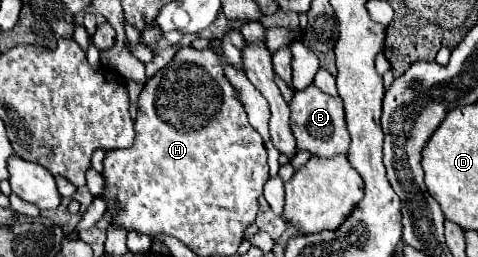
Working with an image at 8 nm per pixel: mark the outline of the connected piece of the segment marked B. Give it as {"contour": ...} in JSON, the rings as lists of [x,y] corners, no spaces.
{"contour":[[[309,85],[301,91],[295,91],[291,101],[291,127],[297,139],[297,149],[311,151],[321,157],[333,157],[349,151],[349,133],[345,131],[345,111],[339,97],[323,95],[315,85]]]}

